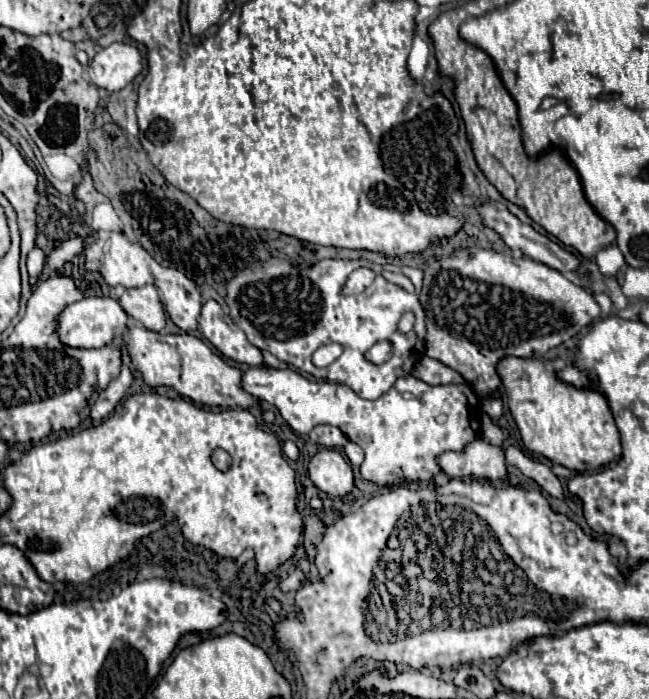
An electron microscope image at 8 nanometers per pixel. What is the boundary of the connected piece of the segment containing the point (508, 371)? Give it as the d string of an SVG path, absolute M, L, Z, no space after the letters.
M508 356L506 360L502 360L502 364L498 364L498 374L504 380L509 411L516 420L522 442L528 450L532 450L540 456L546 456L548 460L562 464L574 472L594 472L606 464L614 464L614 462L622 460L618 428L614 424L614 418L612 418L606 398L602 394L590 392L590 390L578 390L574 386L568 386L568 384L556 380L556 372L536 358L518 360L514 356L512 358Z

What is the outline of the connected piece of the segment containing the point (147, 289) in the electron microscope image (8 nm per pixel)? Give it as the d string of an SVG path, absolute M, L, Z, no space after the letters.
M148 284L142 288L130 288L120 298L122 308L128 316L142 322L144 328L152 332L160 332L166 326L166 310L162 304L162 298L158 294L158 288Z

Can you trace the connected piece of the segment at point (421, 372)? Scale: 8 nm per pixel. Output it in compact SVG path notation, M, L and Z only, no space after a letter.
M422 356L422 360L418 360L418 364L414 366L412 370L412 376L426 382L426 384L466 384L466 380L454 372L452 368L444 366L442 362L434 360L434 358L428 358L428 356Z

